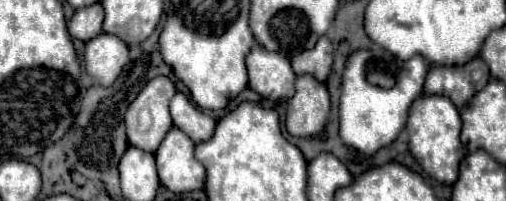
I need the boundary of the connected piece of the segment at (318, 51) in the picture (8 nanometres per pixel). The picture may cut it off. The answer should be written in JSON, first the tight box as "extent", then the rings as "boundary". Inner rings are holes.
{"extent":[292,36,332,82],"boundary":[[[322,36],[318,38],[316,46],[310,50],[304,50],[302,54],[292,58],[292,68],[294,72],[300,74],[310,74],[314,78],[318,78],[320,82],[326,82],[328,74],[330,74],[330,66],[332,66],[332,42]]]}

